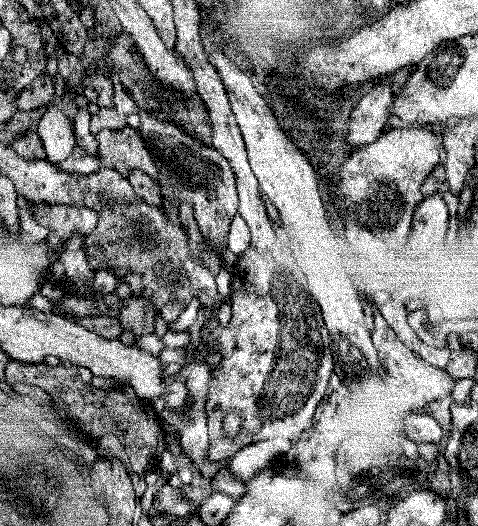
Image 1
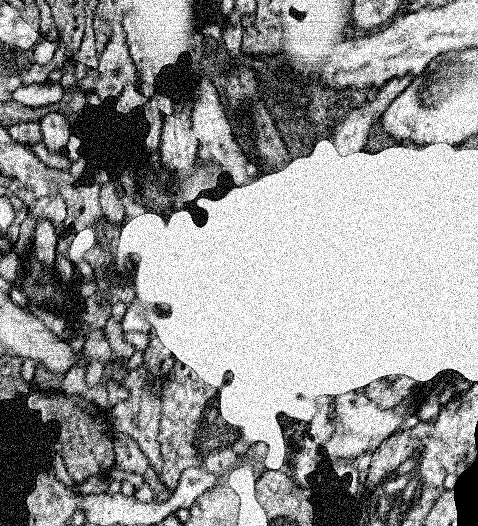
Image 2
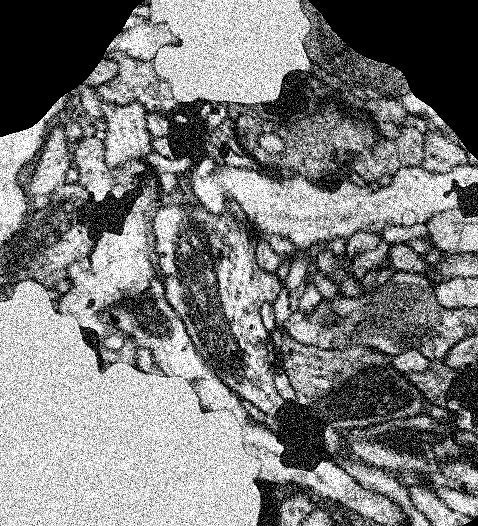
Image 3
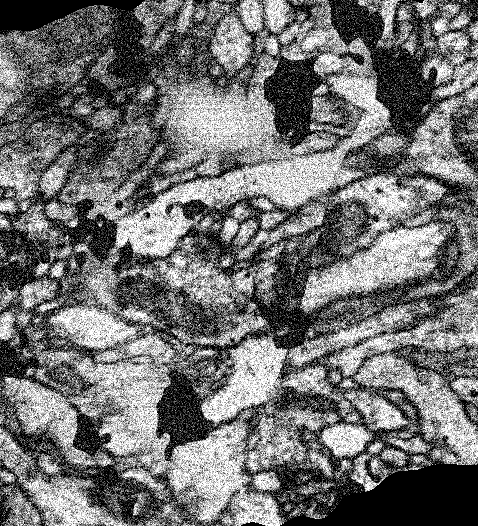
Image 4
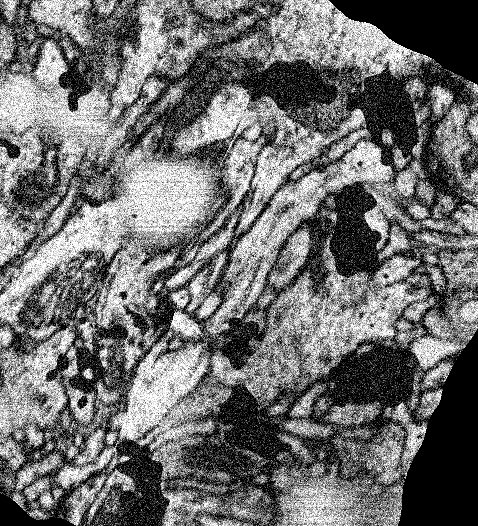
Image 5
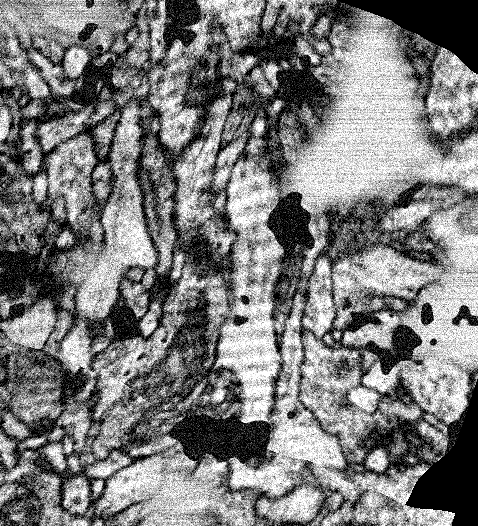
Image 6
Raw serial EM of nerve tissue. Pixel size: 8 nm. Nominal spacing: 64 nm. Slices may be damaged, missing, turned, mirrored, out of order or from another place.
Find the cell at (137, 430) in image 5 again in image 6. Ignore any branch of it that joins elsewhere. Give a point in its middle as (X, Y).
(127, 245)

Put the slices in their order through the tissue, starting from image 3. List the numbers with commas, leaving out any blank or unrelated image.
3, 1, 2, 6, 4, 5

